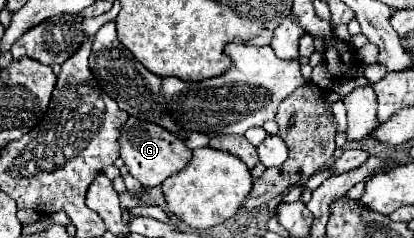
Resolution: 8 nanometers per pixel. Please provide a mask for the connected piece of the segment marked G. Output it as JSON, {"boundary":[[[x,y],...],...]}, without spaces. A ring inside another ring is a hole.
{"boundary":[[[129,117],[127,125],[121,131],[121,159],[125,161],[129,173],[141,181],[143,187],[157,187],[161,185],[167,177],[175,175],[187,163],[191,161],[191,149],[185,145],[183,139],[177,139],[173,133],[165,131],[163,127],[147,121],[139,121],[135,117]]]}

